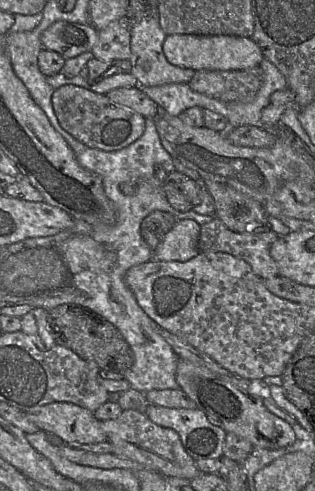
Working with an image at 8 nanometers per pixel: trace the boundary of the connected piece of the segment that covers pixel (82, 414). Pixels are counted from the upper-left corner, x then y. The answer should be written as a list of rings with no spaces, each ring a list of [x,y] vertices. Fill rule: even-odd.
[[[53,402],[26,412],[27,418],[35,423],[40,431],[60,437],[65,444],[100,443],[107,437],[93,412],[80,406]]]

